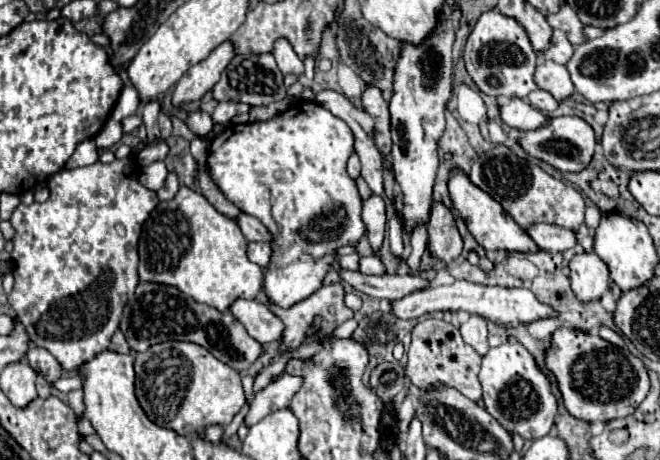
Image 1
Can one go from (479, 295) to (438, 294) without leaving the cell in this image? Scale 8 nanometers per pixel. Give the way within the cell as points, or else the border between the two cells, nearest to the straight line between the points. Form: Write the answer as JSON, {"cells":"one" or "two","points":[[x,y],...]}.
{"cells":"one","points":[[475,292]]}

